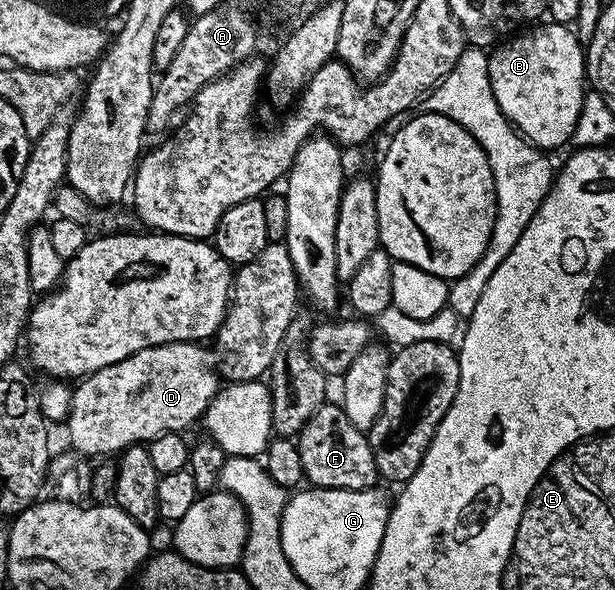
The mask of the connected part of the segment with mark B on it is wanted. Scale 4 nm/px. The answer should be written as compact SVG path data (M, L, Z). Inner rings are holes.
M536 24L523 32L513 33L507 40L501 41L488 54L488 71L490 88L494 88L494 100L498 100L498 108L502 108L502 112L511 120L512 125L532 145L540 147L545 152L552 152L555 146L567 143L571 139L576 127L586 90L586 50L567 25L540 25Z

